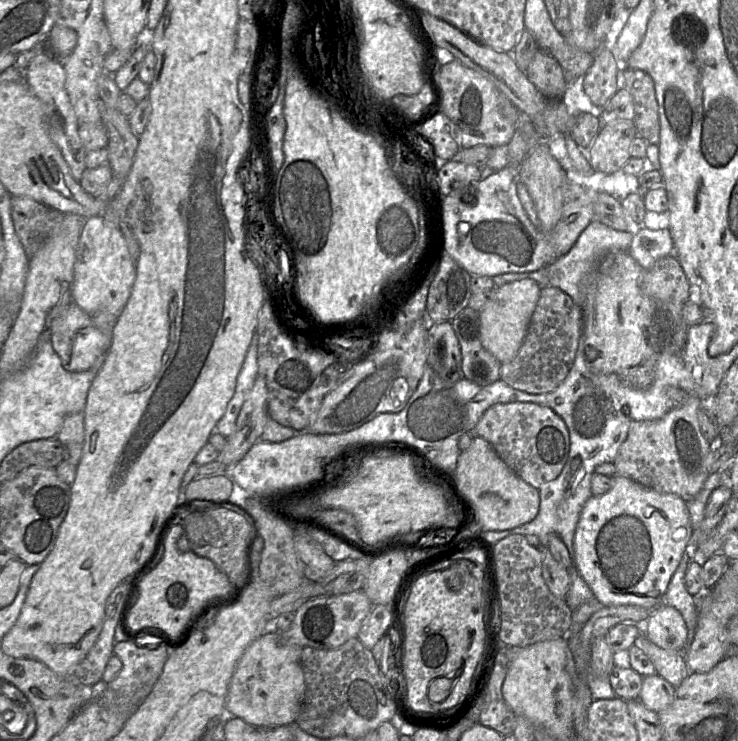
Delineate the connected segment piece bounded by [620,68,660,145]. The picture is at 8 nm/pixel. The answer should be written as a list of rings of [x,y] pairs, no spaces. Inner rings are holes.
[[[627,68],[621,72],[620,87],[625,87],[632,96],[638,135],[648,144],[658,145],[660,122],[652,77],[643,70]]]

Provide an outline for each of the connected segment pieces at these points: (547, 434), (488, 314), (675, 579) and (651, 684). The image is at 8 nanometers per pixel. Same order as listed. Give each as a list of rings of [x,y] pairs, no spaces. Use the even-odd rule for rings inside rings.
[[[526,402],[494,404],[481,416],[474,434],[488,441],[505,464],[536,489],[556,479],[568,460],[568,428],[563,419],[546,406]]]
[[[523,279],[495,287],[494,299],[479,311],[481,344],[501,364],[510,362],[518,353],[539,300],[540,290],[540,285],[533,279]]]
[[[692,541],[687,544],[681,561],[663,595],[663,602],[677,609],[685,620],[688,630],[685,649],[688,649],[692,644],[697,627],[697,598],[692,596],[685,587],[687,566],[693,559],[693,552],[697,547]]]
[[[657,673],[645,676],[639,700],[650,710],[659,713],[671,705],[675,696],[675,687]]]

